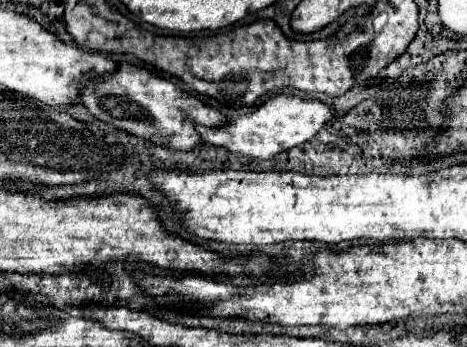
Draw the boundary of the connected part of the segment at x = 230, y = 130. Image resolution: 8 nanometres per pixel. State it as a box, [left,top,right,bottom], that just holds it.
[199,95,333,159]

